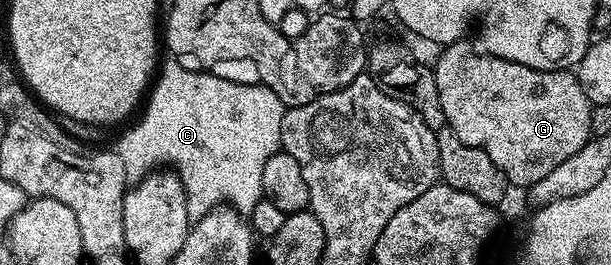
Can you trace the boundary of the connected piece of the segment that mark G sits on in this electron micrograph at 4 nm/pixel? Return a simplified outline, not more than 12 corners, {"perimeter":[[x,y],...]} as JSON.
{"perimeter":[[466,41],[432,63],[446,126],[533,187],[592,138],[577,74]]}

